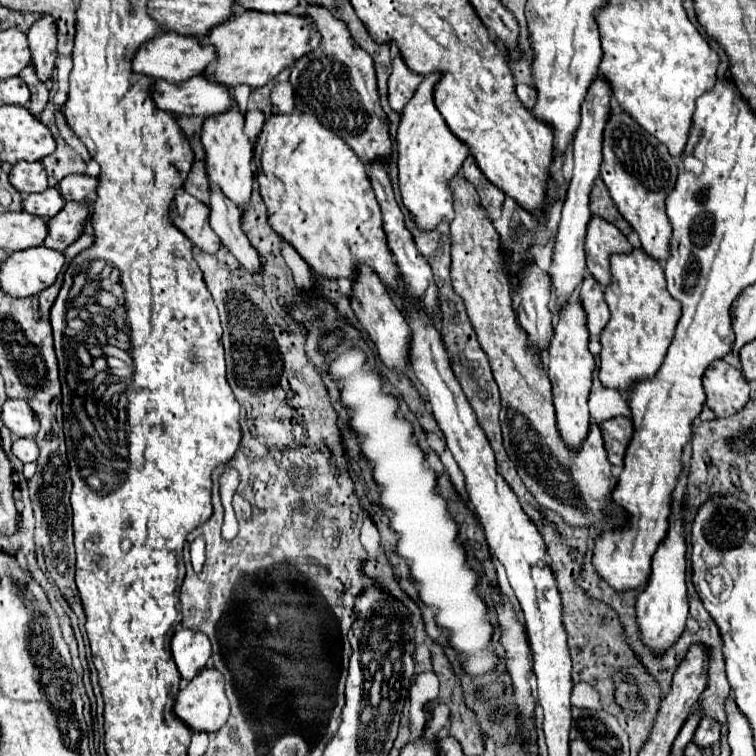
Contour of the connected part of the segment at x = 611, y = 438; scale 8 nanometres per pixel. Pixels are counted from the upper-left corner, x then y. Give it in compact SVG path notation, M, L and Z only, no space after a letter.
M617 416L617 418L605 420L605 422L601 422L601 432L603 432L605 450L607 450L607 456L609 456L611 464L615 468L621 468L625 452L627 452L627 446L629 446L629 442L633 438L631 418Z

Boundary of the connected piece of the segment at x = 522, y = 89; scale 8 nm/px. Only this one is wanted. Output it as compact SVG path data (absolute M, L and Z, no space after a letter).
M517 84L517 96L519 96L519 100L523 102L523 106L527 110L531 110L535 106L535 102L537 102L537 90L535 90L535 86Z

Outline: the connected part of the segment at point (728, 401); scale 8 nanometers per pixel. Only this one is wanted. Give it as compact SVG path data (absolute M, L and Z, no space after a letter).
M715 360L705 370L705 374L703 374L703 388L705 388L705 396L707 396L705 404L715 412L715 416L733 416L749 400L749 386L747 386L747 382L741 378L741 372L735 366L727 364L725 360Z

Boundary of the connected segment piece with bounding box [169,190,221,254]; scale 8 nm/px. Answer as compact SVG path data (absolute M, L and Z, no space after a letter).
M179 190L171 204L173 224L203 252L215 254L221 248L217 234L209 226L209 206L199 202L195 196Z

